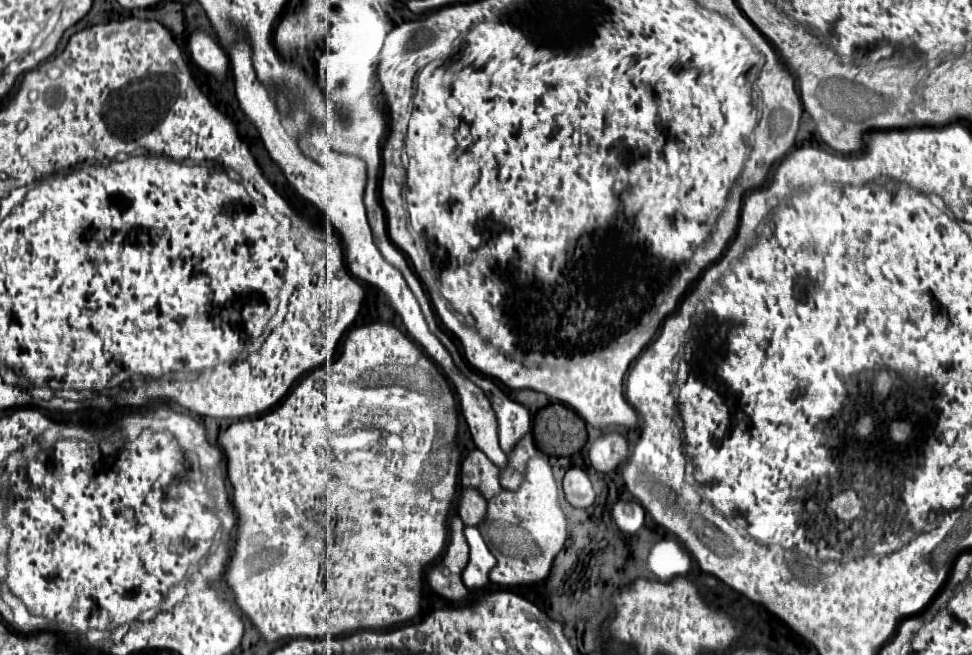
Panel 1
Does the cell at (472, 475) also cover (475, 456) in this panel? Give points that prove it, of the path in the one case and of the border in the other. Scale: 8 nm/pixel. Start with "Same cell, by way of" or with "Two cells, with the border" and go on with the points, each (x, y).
Same cell, by way of (475, 466)

